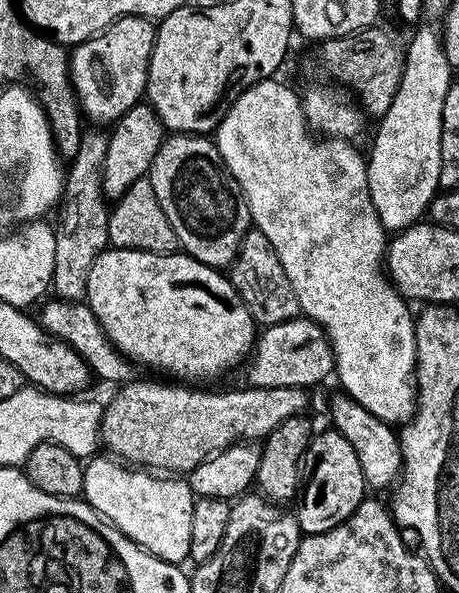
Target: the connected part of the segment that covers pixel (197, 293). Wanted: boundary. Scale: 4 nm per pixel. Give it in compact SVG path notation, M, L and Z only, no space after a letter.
M105 249L94 267L90 267L86 303L119 353L137 366L169 373L172 376L169 378L184 383L204 383L200 381L222 376L249 356L258 336L258 326L231 280L221 270L203 265L183 251L143 253L133 249Z

